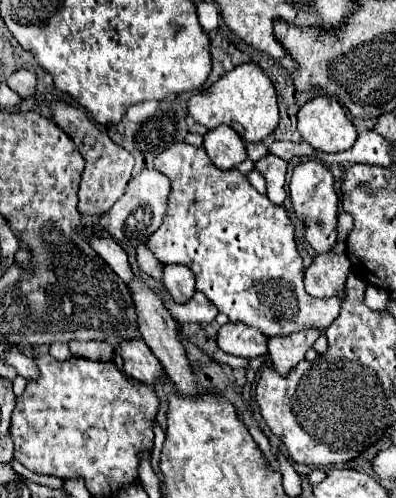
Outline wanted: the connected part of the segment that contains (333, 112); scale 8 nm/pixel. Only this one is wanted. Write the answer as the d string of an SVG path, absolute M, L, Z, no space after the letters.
M316 95L298 111L298 131L314 149L326 153L346 151L358 133L340 103L332 97Z

